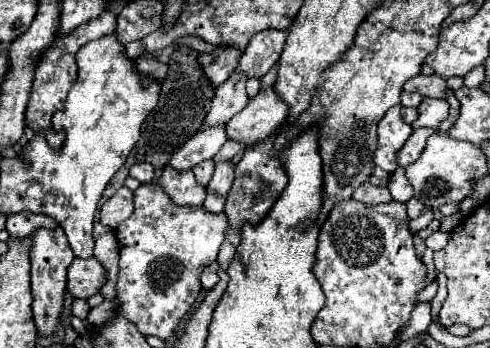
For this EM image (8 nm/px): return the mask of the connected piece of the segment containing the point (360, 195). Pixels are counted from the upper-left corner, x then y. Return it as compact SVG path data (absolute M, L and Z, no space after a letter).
M363 183L359 189L355 189L353 193L355 201L361 201L365 205L379 205L379 203L389 203L393 201L391 193L387 187L373 187L371 183Z

